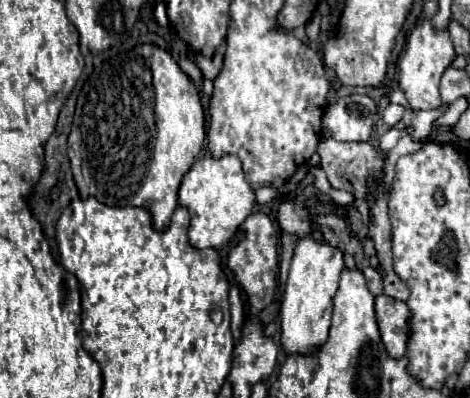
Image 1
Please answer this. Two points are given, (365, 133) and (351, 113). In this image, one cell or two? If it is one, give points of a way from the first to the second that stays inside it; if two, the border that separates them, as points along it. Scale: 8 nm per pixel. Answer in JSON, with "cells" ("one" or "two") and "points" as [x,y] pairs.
{"cells":"one","points":[[357,125]]}

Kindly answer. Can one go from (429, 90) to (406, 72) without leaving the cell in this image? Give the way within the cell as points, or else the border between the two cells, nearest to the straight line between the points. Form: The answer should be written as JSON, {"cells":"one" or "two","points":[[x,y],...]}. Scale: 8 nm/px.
{"cells":"one","points":[[421,82]]}

